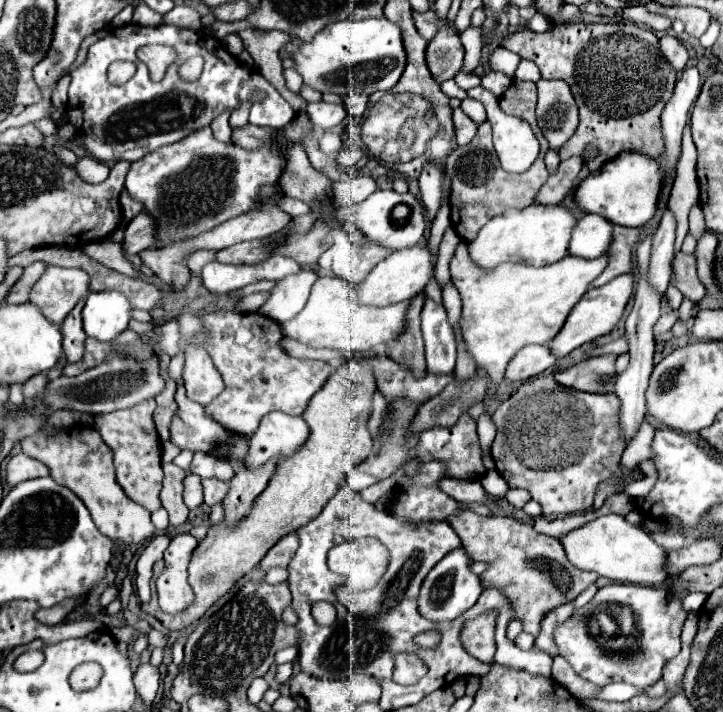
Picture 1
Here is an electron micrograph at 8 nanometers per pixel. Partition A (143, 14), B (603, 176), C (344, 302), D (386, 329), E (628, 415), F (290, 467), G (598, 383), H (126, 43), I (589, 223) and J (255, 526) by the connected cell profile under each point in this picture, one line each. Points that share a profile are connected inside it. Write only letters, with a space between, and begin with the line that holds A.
A
B
C D
E
F J
G
H
I

